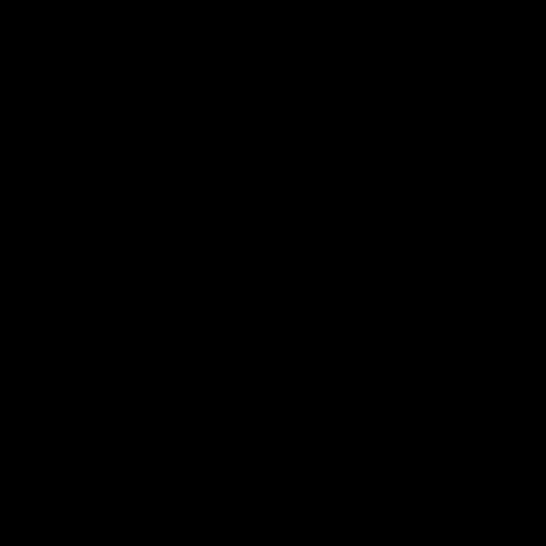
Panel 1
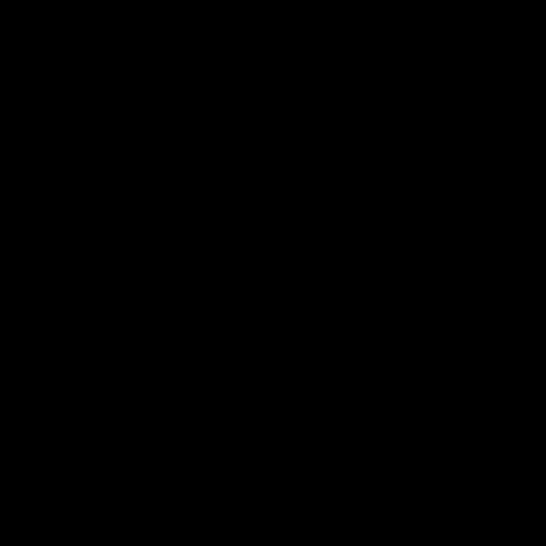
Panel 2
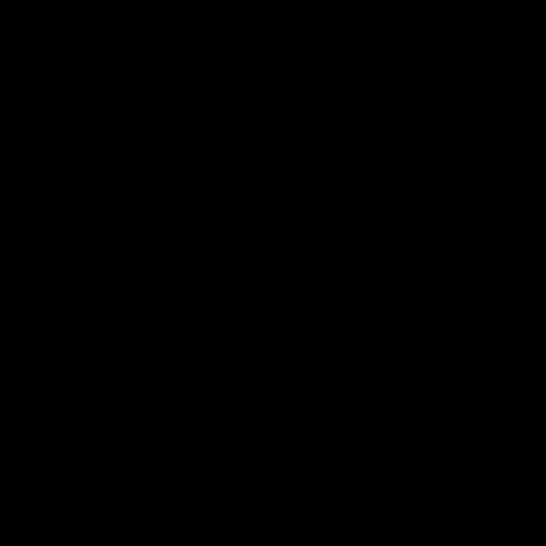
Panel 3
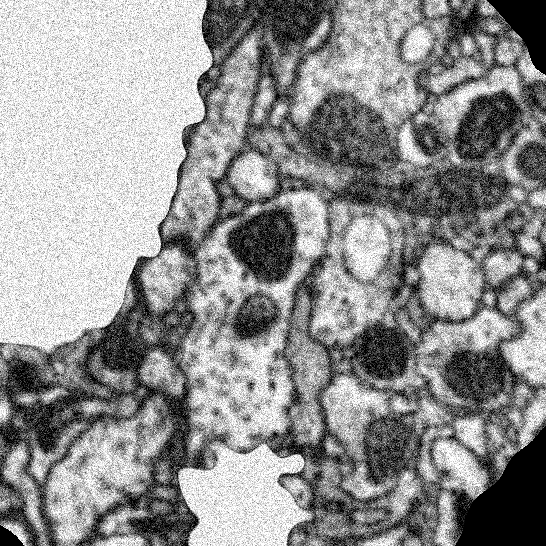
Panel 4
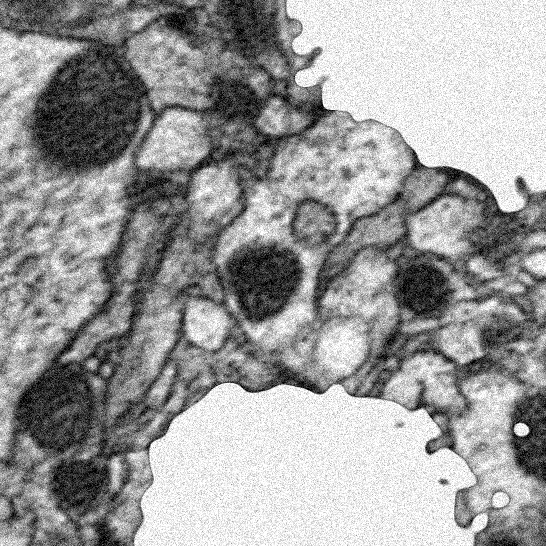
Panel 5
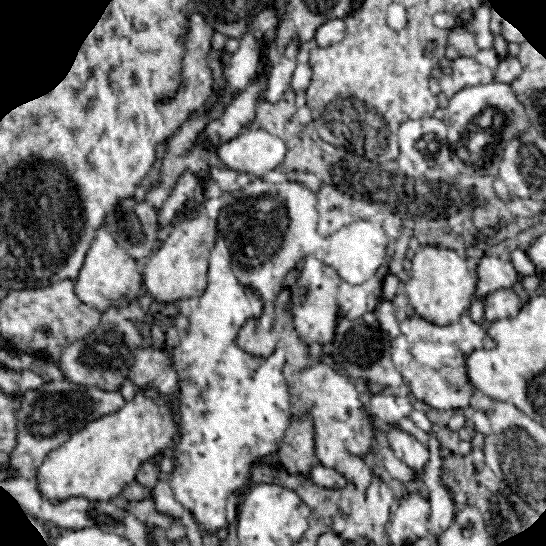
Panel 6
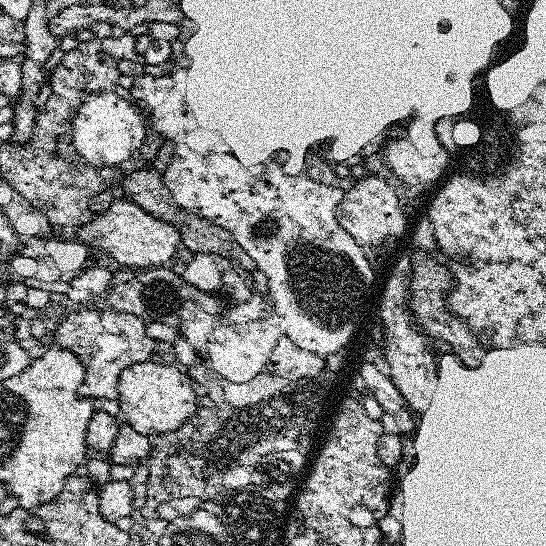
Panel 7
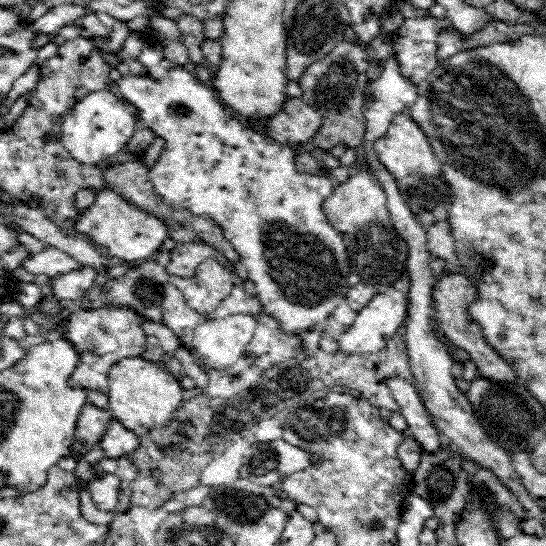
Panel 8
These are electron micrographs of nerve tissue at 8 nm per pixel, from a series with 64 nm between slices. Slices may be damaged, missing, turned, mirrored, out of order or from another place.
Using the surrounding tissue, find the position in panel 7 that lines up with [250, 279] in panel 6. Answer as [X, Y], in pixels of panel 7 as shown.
[284, 255]

